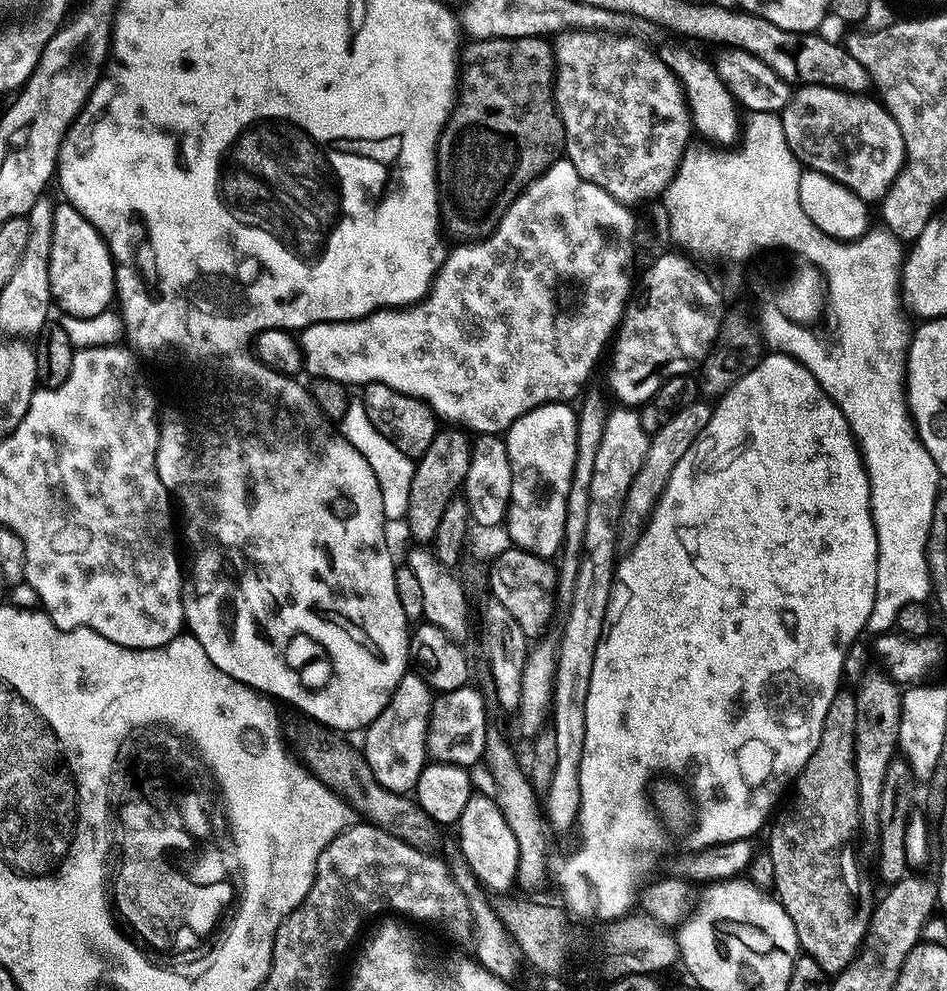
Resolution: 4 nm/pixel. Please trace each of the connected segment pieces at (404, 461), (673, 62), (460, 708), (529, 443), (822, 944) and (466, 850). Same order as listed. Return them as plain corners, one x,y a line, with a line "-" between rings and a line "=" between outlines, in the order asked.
349,403
346,414
338,422
338,431
341,436
370,462
370,470
374,470
374,478
378,478
378,490
382,490
382,510
384,511
385,521
392,520
403,521
408,515
410,506
410,481
414,479
414,470
416,465
413,457
402,454
398,446
386,434
382,434
370,422
370,414
366,414
363,403
=
666,39
668,40
664,41
659,47
657,46
656,53
659,60
665,62
666,66
679,78
688,100
688,106
692,112
692,122
695,131
699,135
700,133
704,134
706,137
712,139
709,141
718,143
719,145
731,145
737,139
740,132
740,118
736,116
736,112
738,113
738,106
730,92
726,90
725,84
718,78
715,65
711,61
706,62
704,59
690,52
686,47
681,45
683,43
679,39
=
473,686
437,695
432,701
432,713
426,734
428,756
437,764
453,764
471,769
471,764
480,764
484,759
486,734
490,727
488,708
484,696
=
571,403
543,404
518,418
508,427
504,444
510,454
510,506
506,529
513,545
535,556
552,558
561,551
566,530
566,498
570,494
570,482
576,461
577,409
=
855,691
836,692
834,702
830,702
830,710
826,710
822,738
818,738
814,754
810,754
806,766
796,775
796,793
787,797
788,808
779,809
780,817
778,812
776,825
774,820
766,844
766,851
774,862
774,895
786,914
790,914
790,922
794,922
803,955
812,956
814,962
818,962
818,966
822,966
822,970
829,974
842,971
856,957
868,935
868,923
872,921
874,907
872,884
864,877
860,860
856,857
856,848
852,845
860,832
858,774
854,770
854,734
857,726
=
472,794
459,818
459,828
460,852
464,855
469,870
493,892
511,889
508,887
513,887
518,866
518,842
515,841
510,826
506,826
506,818
502,818
502,810
496,805
495,799
491,795

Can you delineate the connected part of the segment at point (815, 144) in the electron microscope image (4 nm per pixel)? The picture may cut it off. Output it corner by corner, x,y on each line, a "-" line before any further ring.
805,84
793,91
787,106
778,115
782,130
786,130
786,142
805,169
821,172
842,182
842,186
846,186
866,202
883,201
904,165
904,143
898,130
898,122
894,122
879,99
859,92
843,92
830,86

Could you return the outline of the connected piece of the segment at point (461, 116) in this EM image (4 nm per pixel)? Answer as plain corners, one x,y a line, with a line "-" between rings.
527,36
526,38
502,38
501,40
472,40
468,42
468,45
465,43
463,45
462,51
458,56
458,91
456,94
456,99
452,106
452,113
448,115
448,120
444,124
444,129
442,130
442,134
438,138
438,142
436,143
436,182
438,185
438,191
440,194
440,222
443,228
443,231
447,233
449,237
450,235
456,239
456,242
475,242
478,240
484,239
485,236
490,236
494,229
498,226
498,222
502,219
502,217
506,214
506,210
522,193
524,193
524,189
528,187
532,181
538,179
539,176
543,172
546,171
548,167
555,160
561,159
562,153
565,151
564,149
564,123
560,121
560,115
558,114
558,110
556,109
556,97
554,95
554,81
556,78
556,58
554,55
554,48
551,43
545,37
542,36

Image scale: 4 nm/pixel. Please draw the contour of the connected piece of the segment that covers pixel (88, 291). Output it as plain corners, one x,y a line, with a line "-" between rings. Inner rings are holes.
60,202
53,210
53,241
50,243
49,286
55,307
65,316
93,318
110,308
116,294
116,266
108,244
86,222
76,207

